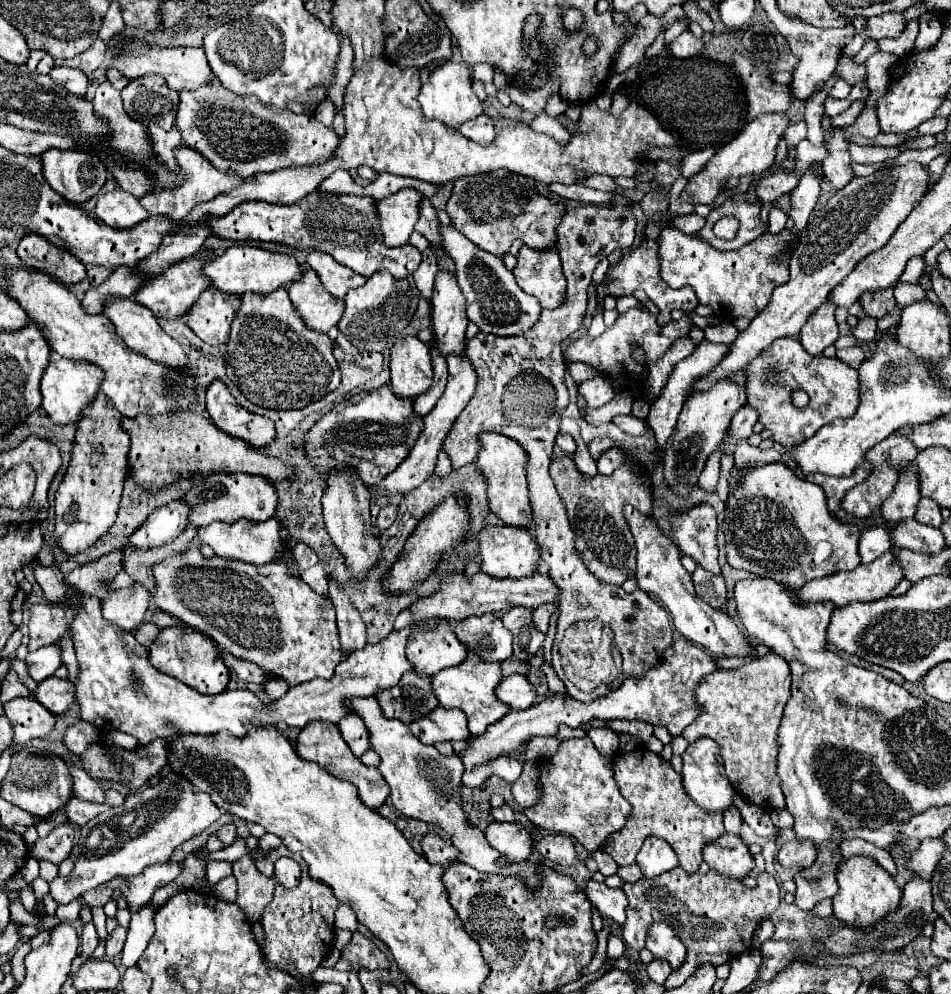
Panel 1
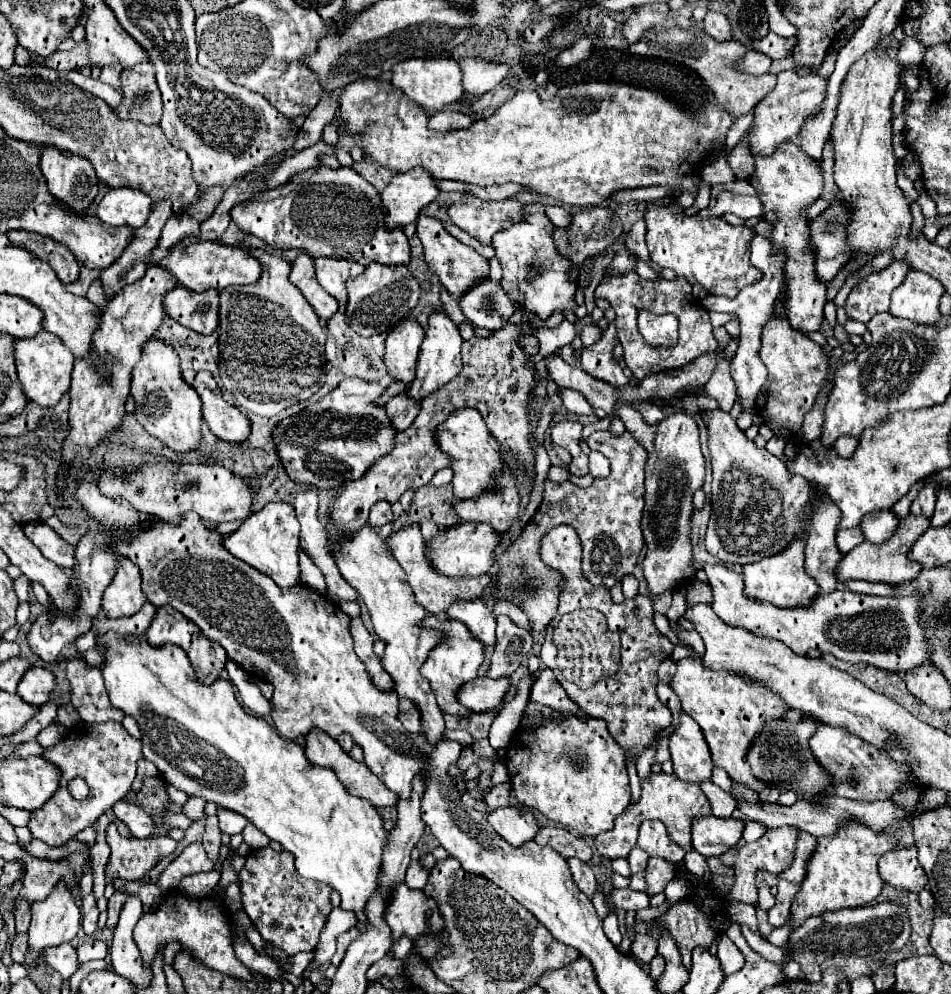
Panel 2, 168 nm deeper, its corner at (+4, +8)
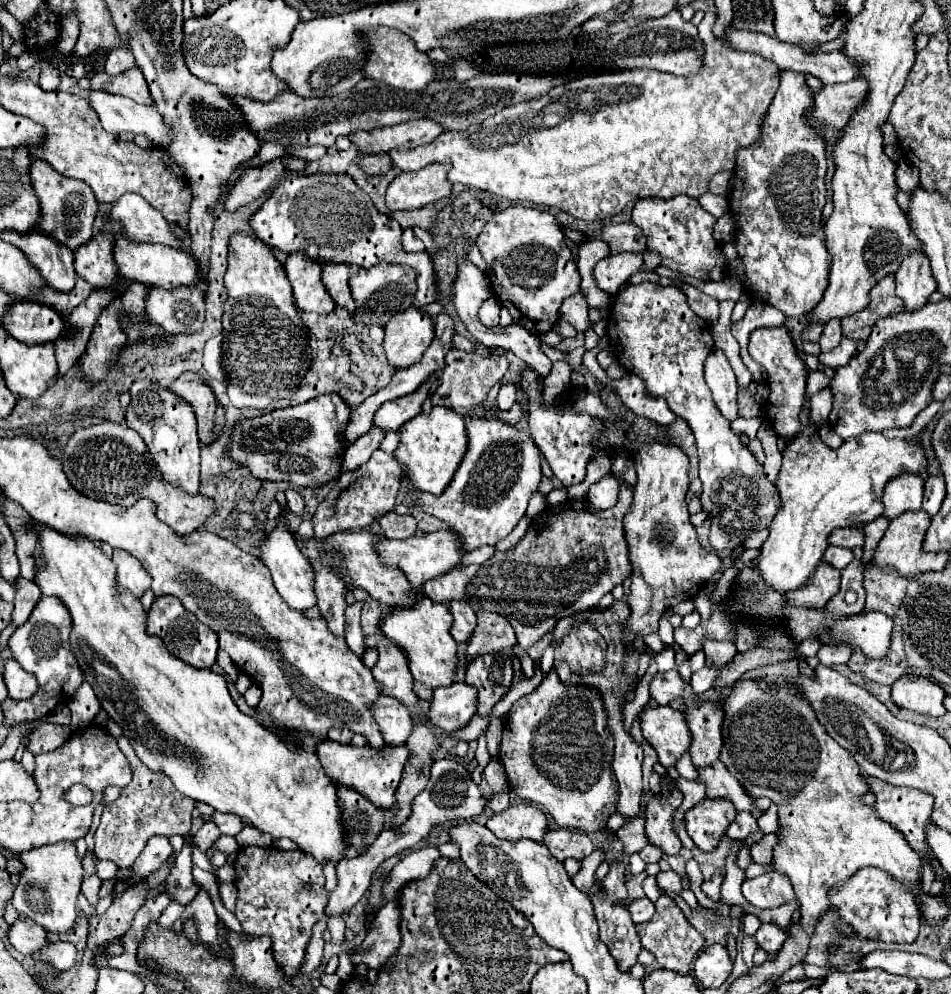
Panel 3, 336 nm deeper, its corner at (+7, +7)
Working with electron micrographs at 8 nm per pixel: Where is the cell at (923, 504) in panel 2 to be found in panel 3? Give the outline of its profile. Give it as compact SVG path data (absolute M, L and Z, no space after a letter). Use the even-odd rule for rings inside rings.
M902 470L902 474L890 478L884 488L882 516L892 520L902 512L920 510L922 498L924 498L924 480L920 478L920 474L910 474Z

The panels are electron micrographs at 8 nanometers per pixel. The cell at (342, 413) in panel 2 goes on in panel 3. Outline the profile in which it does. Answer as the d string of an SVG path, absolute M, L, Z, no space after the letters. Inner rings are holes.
M322 394L306 404L272 410L272 412L266 412L258 418L250 418L250 420L240 420L234 426L234 430L230 434L232 442L226 448L234 462L248 468L252 472L252 476L256 476L260 480L276 480L276 482L284 480L294 486L318 488L322 484L332 482L338 476L340 458L344 452L344 444L340 444L340 434L344 432L348 418L350 418L350 408L338 394Z

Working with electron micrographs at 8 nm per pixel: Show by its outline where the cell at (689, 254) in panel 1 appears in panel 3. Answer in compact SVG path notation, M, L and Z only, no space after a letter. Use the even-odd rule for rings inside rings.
M674 196L670 200L644 198L634 204L632 222L644 230L644 236L648 238L648 248L656 250L662 256L662 266L706 282L724 278L726 262L720 252L714 252L720 250L720 244L712 238L716 218L706 212L698 204L698 200L690 196Z

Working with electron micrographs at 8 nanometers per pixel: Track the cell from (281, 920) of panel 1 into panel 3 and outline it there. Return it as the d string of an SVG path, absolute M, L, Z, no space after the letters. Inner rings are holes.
M246 846L238 850L234 860L236 870L236 918L242 928L252 934L268 934L274 940L274 958L286 976L296 976L306 954L306 946L312 938L312 928L324 918L328 904L328 892L324 888L322 866L316 858L294 850L276 850Z

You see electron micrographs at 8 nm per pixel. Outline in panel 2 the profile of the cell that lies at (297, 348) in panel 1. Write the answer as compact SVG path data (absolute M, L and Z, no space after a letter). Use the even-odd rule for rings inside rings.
M249 249L253 257L257 257L263 265L263 277L255 285L233 285L231 289L221 291L221 307L219 307L219 375L223 387L233 395L241 409L251 413L259 413L263 417L277 415L279 411L297 405L317 393L327 377L325 369L325 333L323 325L313 311L313 307L305 301L305 297L291 285L289 271L291 263L269 255L261 249Z

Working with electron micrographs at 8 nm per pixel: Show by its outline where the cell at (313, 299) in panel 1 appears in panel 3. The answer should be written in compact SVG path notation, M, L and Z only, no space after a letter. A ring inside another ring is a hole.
M294 252L288 254L284 270L292 284L292 296L298 310L316 314L330 314L334 310L334 300L322 284L320 262L308 258L306 254Z

